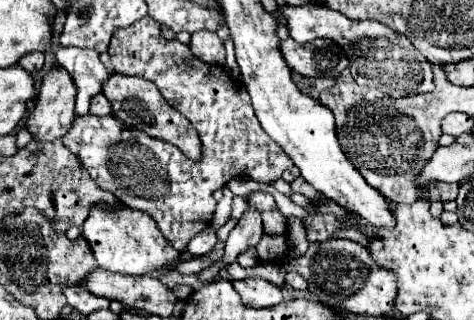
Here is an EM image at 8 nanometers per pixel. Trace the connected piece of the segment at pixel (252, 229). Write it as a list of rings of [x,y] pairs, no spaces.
[[[248,206],[248,212],[238,220],[238,224],[234,226],[234,230],[230,232],[226,246],[224,246],[224,256],[220,260],[216,260],[210,268],[202,270],[198,274],[198,278],[202,282],[214,280],[218,278],[220,272],[226,270],[228,264],[236,262],[236,258],[246,252],[250,246],[256,246],[258,240],[262,238],[262,220],[260,220],[260,212],[256,208]]]

